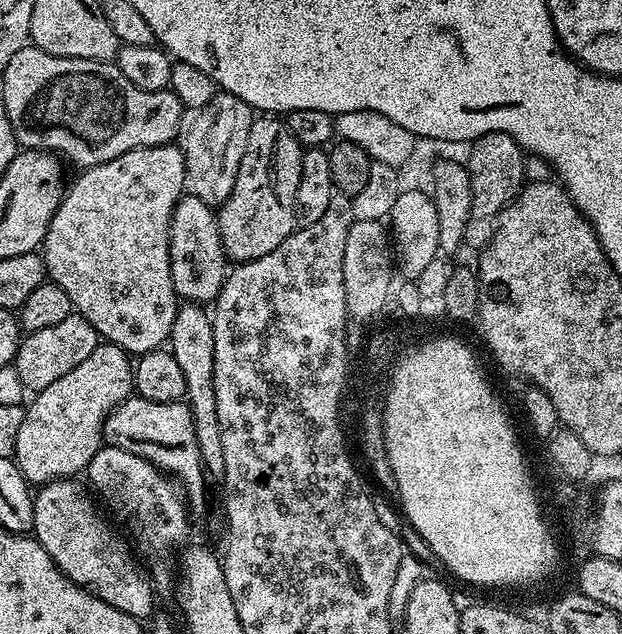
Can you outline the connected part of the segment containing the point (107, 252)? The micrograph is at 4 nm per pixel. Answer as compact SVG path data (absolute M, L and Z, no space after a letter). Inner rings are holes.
M175 143L163 144L162 146L154 146L153 148L135 148L130 150L126 154L122 154L118 158L114 158L110 162L105 164L96 164L92 168L85 168L79 173L80 177L76 181L67 185L64 198L60 201L58 210L54 214L54 218L50 222L48 227L48 233L44 235L44 243L42 245L42 255L44 257L44 267L46 269L46 276L49 281L58 286L62 286L62 290L66 290L66 294L70 294L70 302L73 309L81 316L86 318L86 322L90 322L90 326L94 326L97 337L103 338L109 344L116 344L122 351L129 354L143 354L145 352L154 351L159 349L161 345L165 343L170 334L170 330L174 326L174 318L176 317L176 310L178 307L178 297L174 290L174 282L170 278L170 254L168 253L168 227L172 225L172 212L176 209L176 202L181 196L185 195L186 189L184 186L184 153L180 151L179 147Z

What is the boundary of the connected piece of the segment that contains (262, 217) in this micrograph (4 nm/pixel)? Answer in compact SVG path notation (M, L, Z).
M260 114L253 119L238 178L234 178L234 190L218 208L220 237L229 261L262 258L262 254L282 246L287 236L296 231L296 195L304 153L283 119L272 114Z

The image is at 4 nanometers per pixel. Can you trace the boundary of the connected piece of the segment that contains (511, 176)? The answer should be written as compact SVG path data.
M501 132L479 136L469 145L468 160L464 165L470 174L470 216L463 230L463 245L482 250L488 244L495 228L494 219L523 187L525 181L523 149L509 135Z

